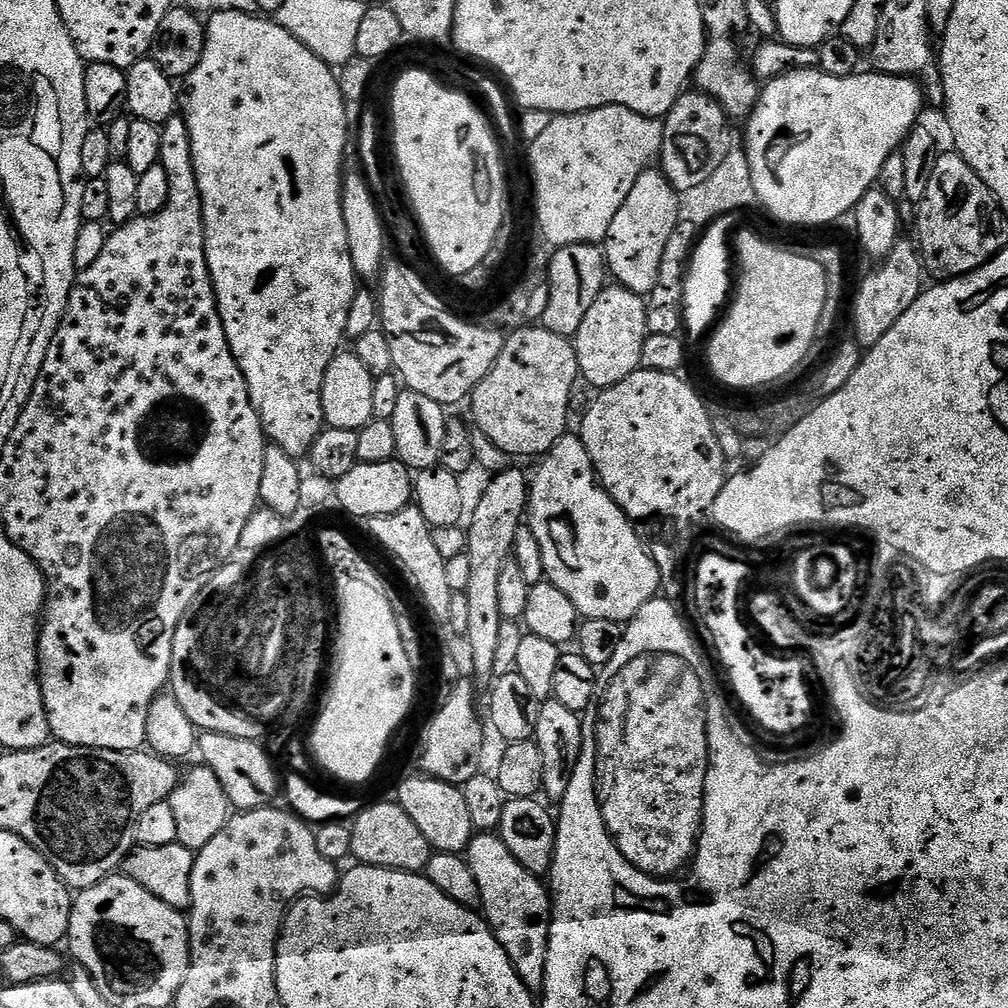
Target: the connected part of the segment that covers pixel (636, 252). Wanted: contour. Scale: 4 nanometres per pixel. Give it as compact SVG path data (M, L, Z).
M650 166L638 182L634 182L626 202L622 202L622 210L618 210L614 222L610 222L608 236L602 245L607 271L619 287L642 297L654 290L666 242L670 242L670 234L674 234L682 219L680 200L681 193L664 177L659 167Z

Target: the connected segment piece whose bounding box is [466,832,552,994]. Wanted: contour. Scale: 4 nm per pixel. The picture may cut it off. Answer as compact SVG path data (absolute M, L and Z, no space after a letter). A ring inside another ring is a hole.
M482 832L473 835L466 849L466 859L480 891L480 908L488 927L498 938L510 958L518 978L534 994L544 991L546 950L552 925L552 898L545 881L526 870L498 834Z

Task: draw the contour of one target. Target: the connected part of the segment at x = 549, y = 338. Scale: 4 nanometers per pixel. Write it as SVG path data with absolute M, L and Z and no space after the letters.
M543 326L517 328L504 341L498 362L482 378L480 385L472 391L470 405L475 427L484 431L484 436L496 448L512 456L543 457L558 442L558 438L569 431L568 407L572 404L572 387L580 376L576 357L576 345L567 336L559 336Z

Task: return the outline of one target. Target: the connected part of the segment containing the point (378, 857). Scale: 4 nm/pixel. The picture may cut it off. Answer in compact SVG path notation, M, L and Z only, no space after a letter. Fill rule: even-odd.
M391 803L372 804L365 812L364 809L357 811L354 819L351 821L352 856L361 864L389 868L390 870L398 870L399 872L423 873L424 867L427 866L434 849L426 842L422 830L418 830L418 826L414 826L414 822L410 822L410 814L406 814L406 810L402 810L399 803Z

